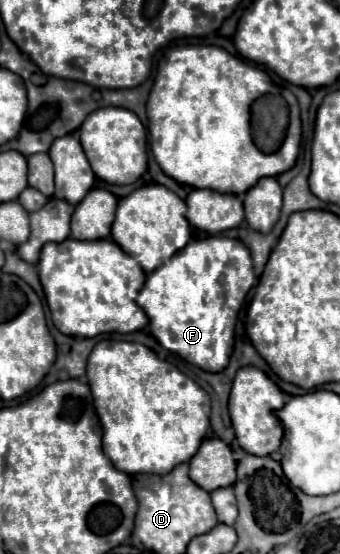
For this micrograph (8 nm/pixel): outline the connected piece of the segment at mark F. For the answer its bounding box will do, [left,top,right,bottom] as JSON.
[136,236,259,372]

